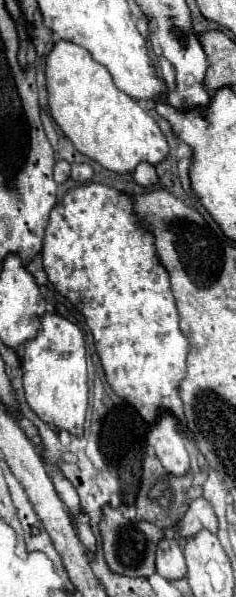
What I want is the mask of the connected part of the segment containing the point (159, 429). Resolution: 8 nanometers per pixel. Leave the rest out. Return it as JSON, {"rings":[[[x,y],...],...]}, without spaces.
{"rings":[[[163,414],[147,432],[147,444],[155,450],[169,474],[183,476],[189,472],[189,456],[175,416]]]}

